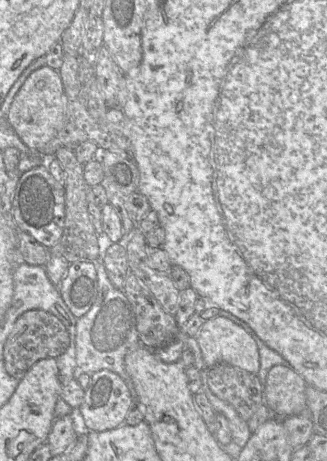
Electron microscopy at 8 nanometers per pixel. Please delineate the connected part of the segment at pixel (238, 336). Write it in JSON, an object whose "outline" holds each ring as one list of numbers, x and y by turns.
{"outline":[[214,317,205,321,195,339,202,353,205,367,229,364,249,373,257,374,260,368,259,350,253,336,228,317]]}

